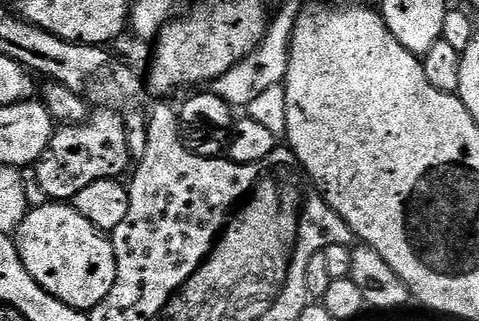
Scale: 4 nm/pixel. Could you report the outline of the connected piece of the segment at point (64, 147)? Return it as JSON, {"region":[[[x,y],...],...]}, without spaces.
{"region":[[[108,106],[101,107],[96,111],[93,111],[82,124],[65,124],[57,127],[53,131],[46,150],[40,155],[40,162],[34,168],[34,173],[36,172],[36,184],[48,195],[45,197],[49,201],[70,202],[76,197],[78,190],[84,189],[85,186],[90,186],[90,182],[114,180],[123,177],[125,175],[124,171],[126,171],[125,173],[129,171],[130,165],[133,163],[133,158],[130,154],[130,146],[126,142],[125,117],[123,115],[119,116],[116,113],[119,111],[113,110]]]}

